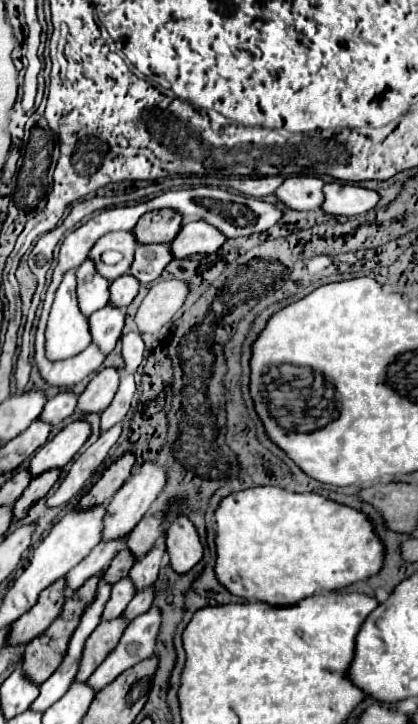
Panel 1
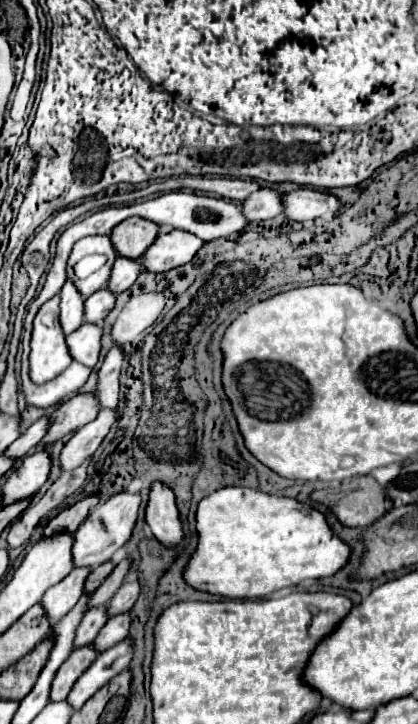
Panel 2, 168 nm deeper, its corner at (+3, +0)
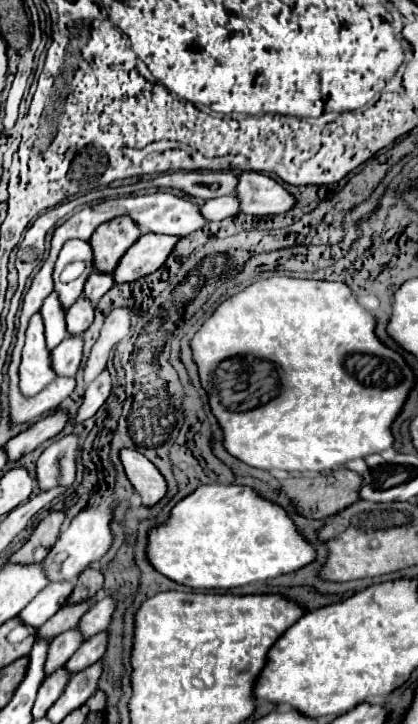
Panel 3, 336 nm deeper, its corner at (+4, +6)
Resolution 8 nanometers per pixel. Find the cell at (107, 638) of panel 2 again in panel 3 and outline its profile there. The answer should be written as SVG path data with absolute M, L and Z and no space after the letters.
M109 631L95 633L87 641L83 641L81 649L77 649L77 653L65 663L65 667L71 671L71 675L75 675L77 671L85 669L87 665L93 665L95 661L99 661L105 655L107 645L109 645Z

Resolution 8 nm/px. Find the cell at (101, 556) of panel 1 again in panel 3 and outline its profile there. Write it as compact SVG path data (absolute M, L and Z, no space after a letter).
M59 581L59 583L49 583L41 593L37 593L37 597L23 609L23 613L19 615L23 623L33 625L33 627L41 627L47 619L51 619L69 599L73 591L73 583L71 581Z

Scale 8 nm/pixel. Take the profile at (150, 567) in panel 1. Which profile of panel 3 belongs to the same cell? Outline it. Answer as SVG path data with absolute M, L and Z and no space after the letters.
M105 595L81 617L79 629L85 633L85 639L99 633L99 631L105 631L109 627L115 607L117 607L117 601L111 595Z

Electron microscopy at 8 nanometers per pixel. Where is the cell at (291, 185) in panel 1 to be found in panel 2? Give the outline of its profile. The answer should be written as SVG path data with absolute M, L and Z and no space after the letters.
M258 189L254 195L248 195L240 207L250 221L264 221L282 213L280 193L274 189Z

